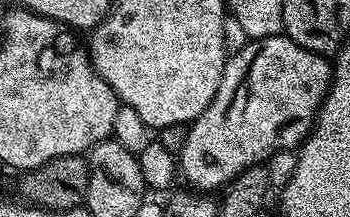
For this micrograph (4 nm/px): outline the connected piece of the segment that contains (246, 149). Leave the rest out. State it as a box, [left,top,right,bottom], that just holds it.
[180,33,332,192]

